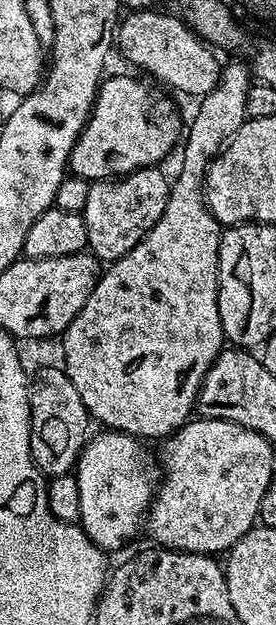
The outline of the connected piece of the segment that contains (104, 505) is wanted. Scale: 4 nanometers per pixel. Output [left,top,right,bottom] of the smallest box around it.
[75,429,155,552]

